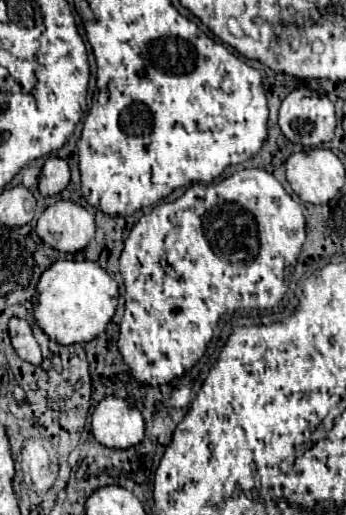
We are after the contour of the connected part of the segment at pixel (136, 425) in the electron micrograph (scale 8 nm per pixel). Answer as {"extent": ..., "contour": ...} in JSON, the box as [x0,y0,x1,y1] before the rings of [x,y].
{"extent":[91,395,145,449],"contour":[[[109,395],[95,407],[91,429],[101,445],[111,449],[127,449],[141,443],[145,421],[141,411],[127,399]]]}

